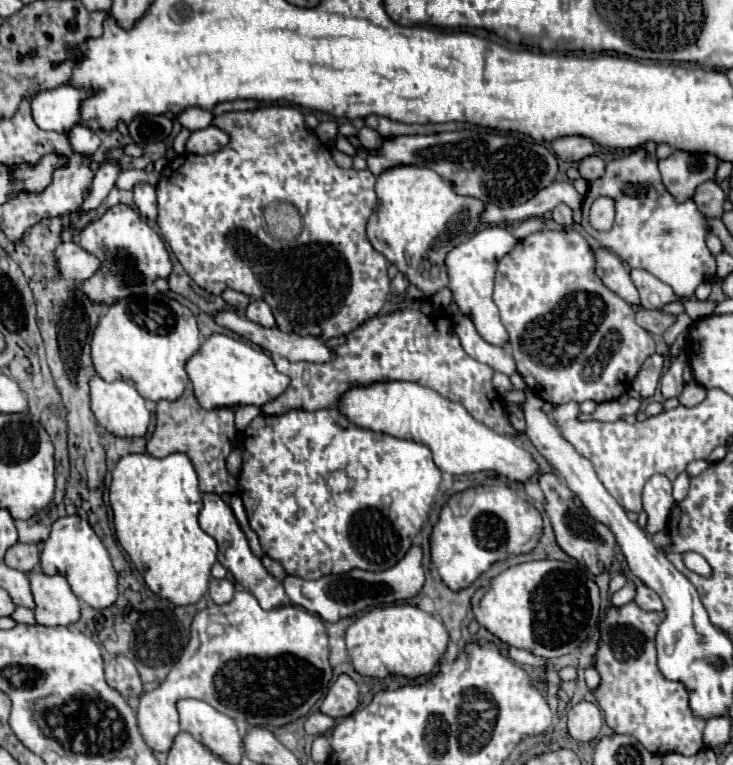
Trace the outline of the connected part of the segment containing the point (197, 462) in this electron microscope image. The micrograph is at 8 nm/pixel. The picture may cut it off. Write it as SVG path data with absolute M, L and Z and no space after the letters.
M191 388L183 392L183 396L175 402L157 402L155 406L157 426L153 436L147 440L147 452L155 458L165 458L173 452L183 452L189 456L197 478L199 478L199 490L201 492L213 492L213 494L233 494L237 492L237 478L233 478L227 472L227 456L233 448L235 438L235 414L233 408L215 408L215 410L203 410L199 402L195 400L195 394Z

